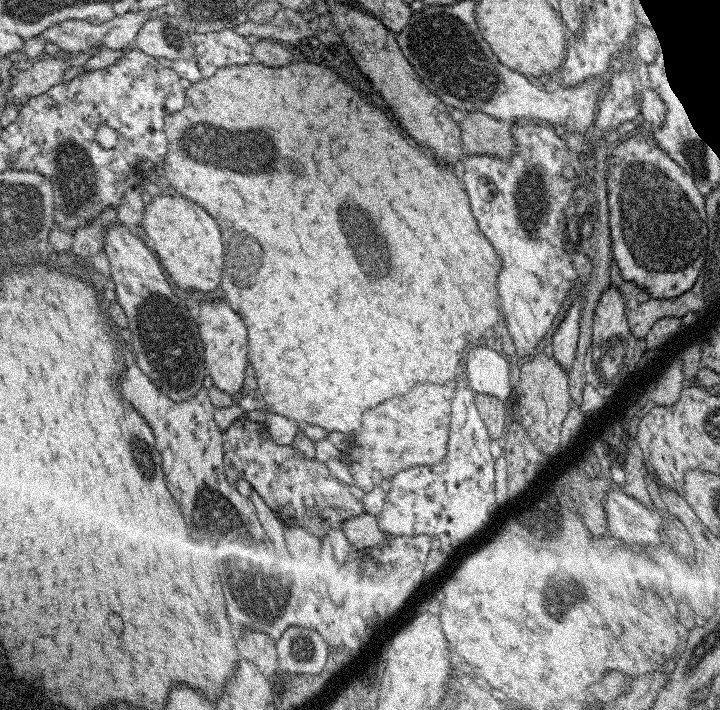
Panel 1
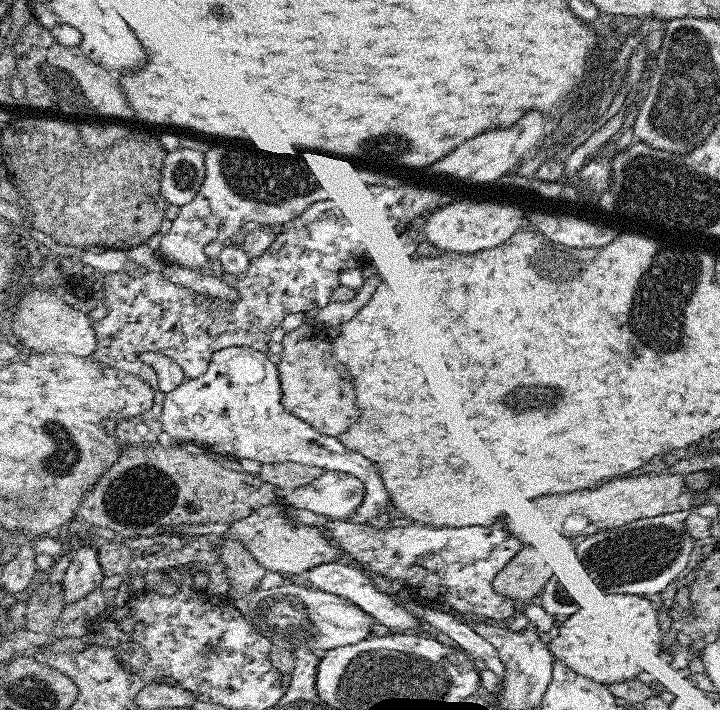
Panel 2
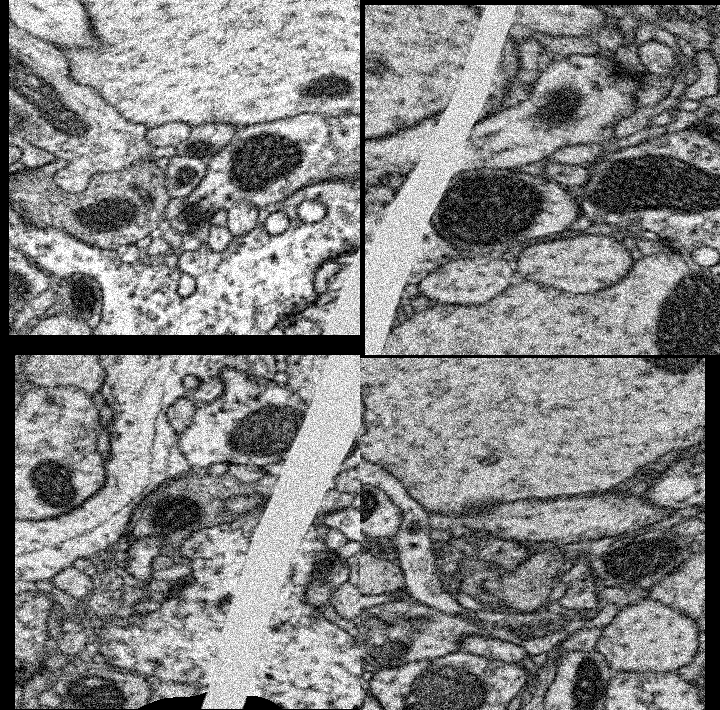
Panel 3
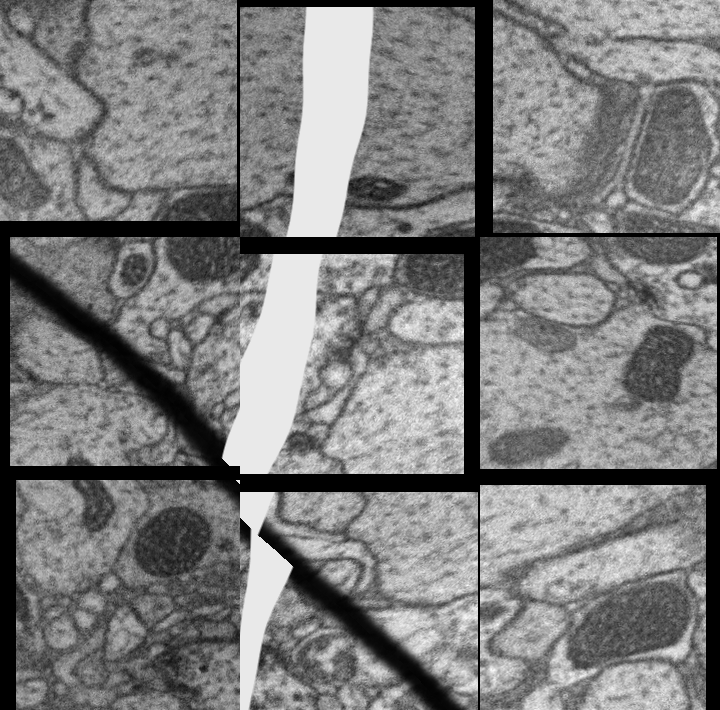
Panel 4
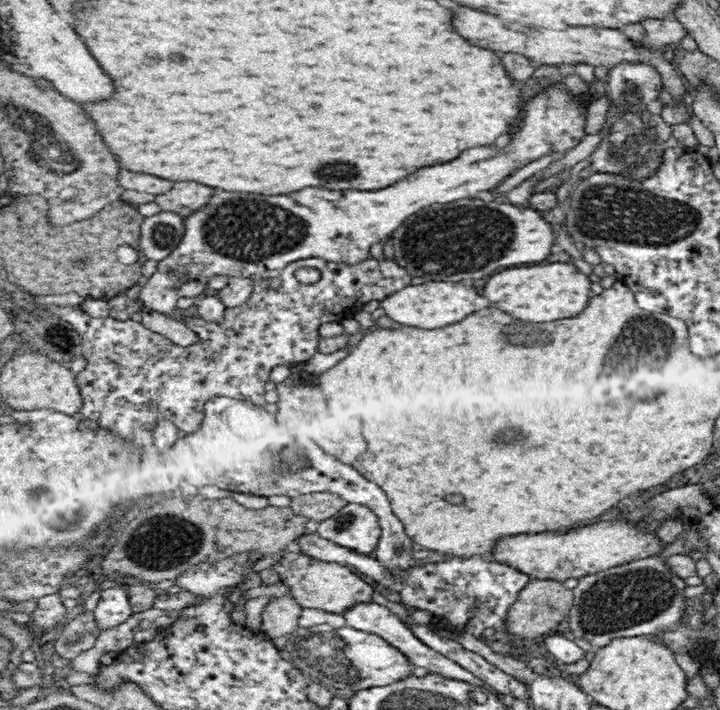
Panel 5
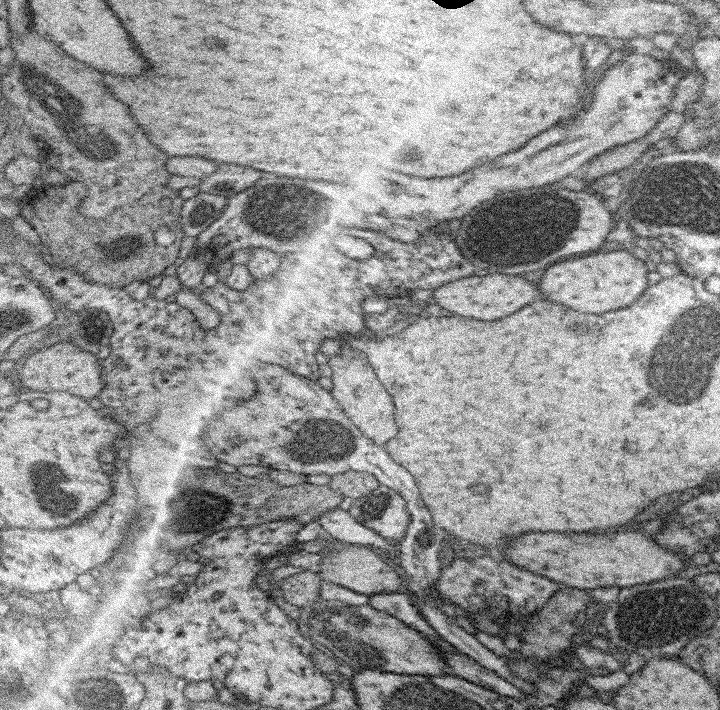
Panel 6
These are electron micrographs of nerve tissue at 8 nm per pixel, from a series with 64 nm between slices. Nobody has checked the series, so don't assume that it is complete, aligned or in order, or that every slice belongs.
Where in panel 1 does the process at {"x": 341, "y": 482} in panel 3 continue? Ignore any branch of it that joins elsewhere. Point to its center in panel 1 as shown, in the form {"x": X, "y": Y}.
{"x": 493, "y": 412}

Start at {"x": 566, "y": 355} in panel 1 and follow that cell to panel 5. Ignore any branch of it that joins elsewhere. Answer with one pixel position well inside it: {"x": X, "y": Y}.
{"x": 377, "y": 619}

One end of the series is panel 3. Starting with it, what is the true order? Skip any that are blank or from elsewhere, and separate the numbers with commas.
3, 6, 5, 2, 4, 1

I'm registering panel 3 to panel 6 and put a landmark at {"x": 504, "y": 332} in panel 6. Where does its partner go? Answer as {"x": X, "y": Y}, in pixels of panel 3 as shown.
{"x": 498, "y": 314}

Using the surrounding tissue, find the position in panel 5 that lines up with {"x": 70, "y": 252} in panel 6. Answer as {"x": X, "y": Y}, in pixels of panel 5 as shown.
{"x": 22, "y": 264}

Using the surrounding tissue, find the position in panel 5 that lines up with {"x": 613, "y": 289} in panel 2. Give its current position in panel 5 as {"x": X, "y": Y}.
{"x": 585, "y": 356}

